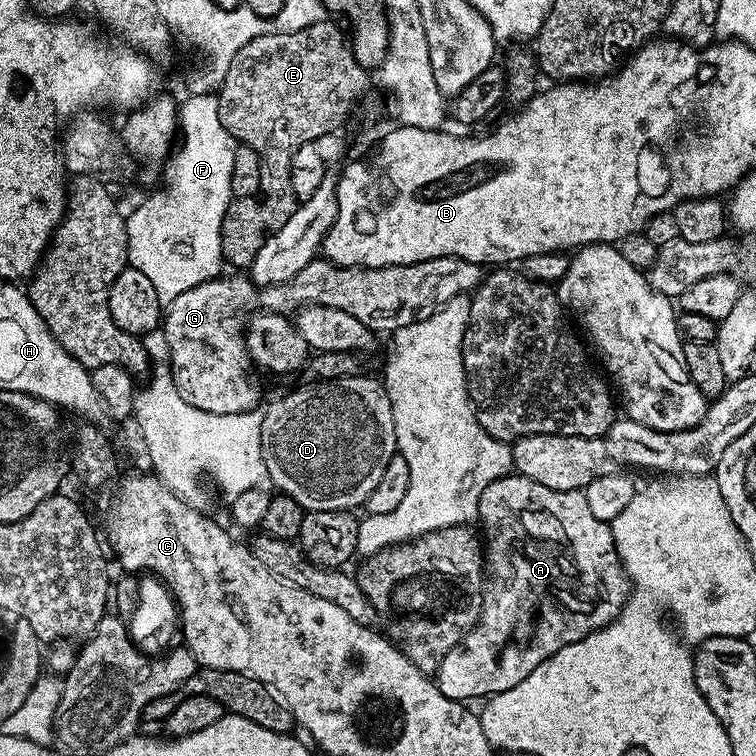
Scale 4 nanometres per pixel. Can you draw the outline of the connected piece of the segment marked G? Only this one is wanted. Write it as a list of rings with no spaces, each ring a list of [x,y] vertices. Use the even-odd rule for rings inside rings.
[[[232,274],[228,277],[221,275],[217,279],[202,282],[193,289],[186,290],[174,299],[162,317],[162,333],[164,332],[164,344],[168,347],[168,360],[172,381],[176,383],[176,392],[190,406],[198,406],[198,410],[206,410],[210,414],[242,414],[251,412],[257,407],[260,400],[260,392],[252,385],[248,377],[250,357],[248,348],[244,345],[245,333],[242,331],[242,320],[239,316],[247,308],[255,309],[261,293],[247,275]]]

